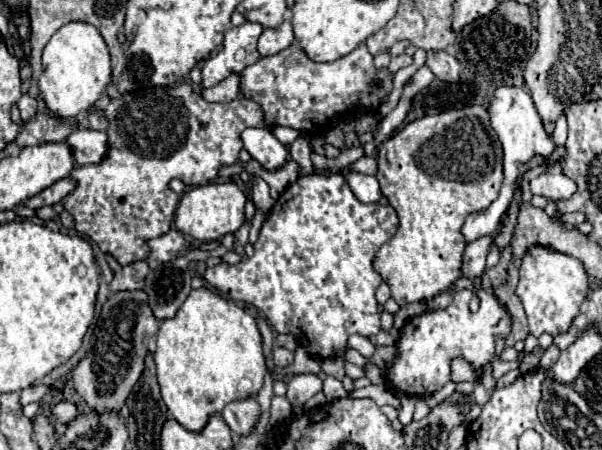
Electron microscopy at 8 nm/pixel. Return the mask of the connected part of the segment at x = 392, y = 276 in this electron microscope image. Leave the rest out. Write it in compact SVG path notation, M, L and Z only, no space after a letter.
M466 106L460 110L442 110L408 122L402 130L378 146L378 174L382 194L398 214L398 232L380 246L374 258L374 270L390 286L392 298L406 306L434 298L448 290L460 278L462 252L466 242L460 228L468 214L486 210L502 186L502 146L496 132L490 128L488 112L482 106Z

